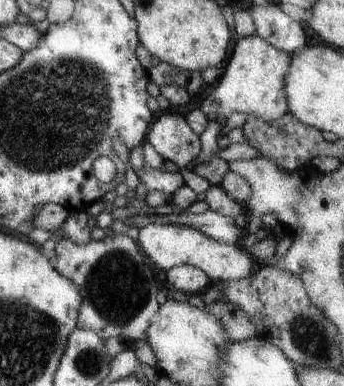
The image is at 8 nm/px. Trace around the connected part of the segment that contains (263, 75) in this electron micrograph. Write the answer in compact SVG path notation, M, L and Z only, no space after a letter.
M257 34L242 37L235 43L235 55L227 59L221 79L203 99L199 109L209 118L240 113L259 117L266 122L275 121L287 112L283 77L291 63L290 50L281 50L265 43Z

